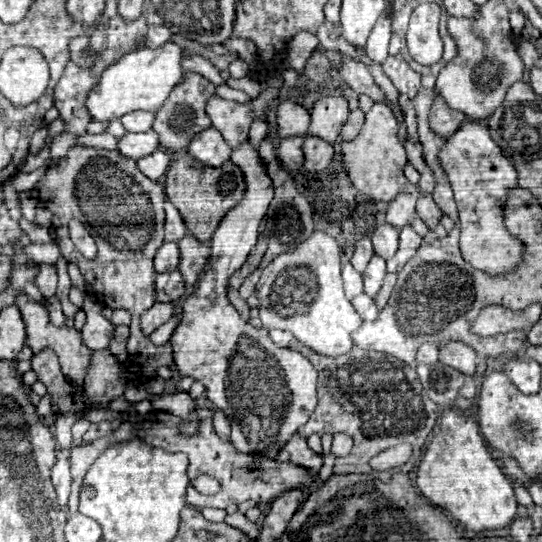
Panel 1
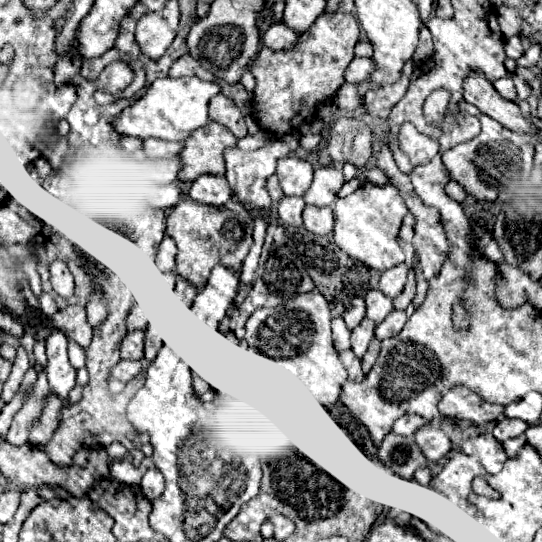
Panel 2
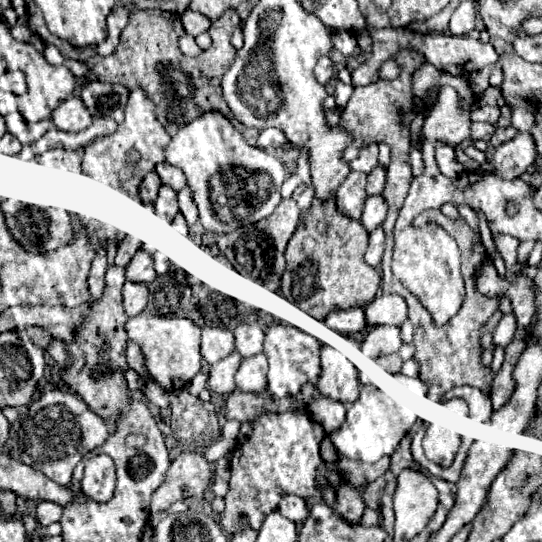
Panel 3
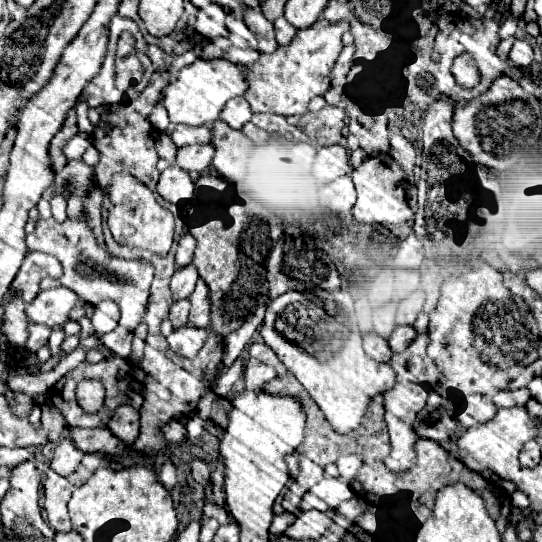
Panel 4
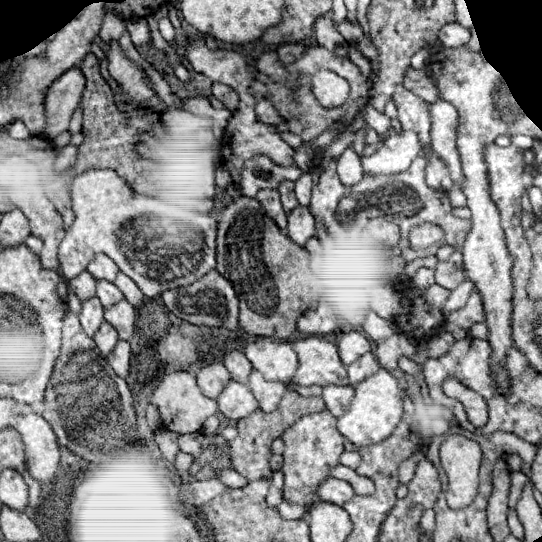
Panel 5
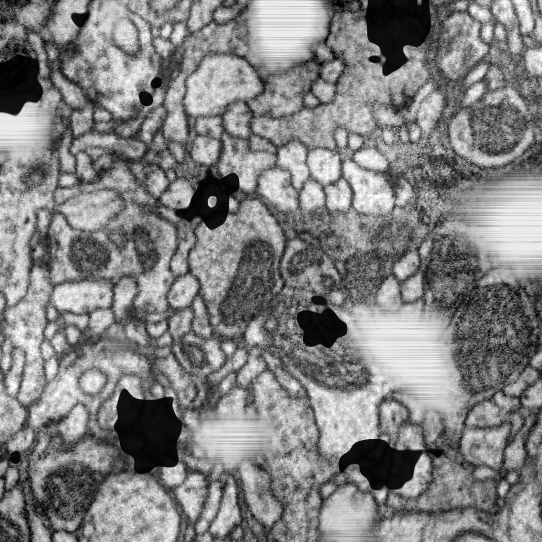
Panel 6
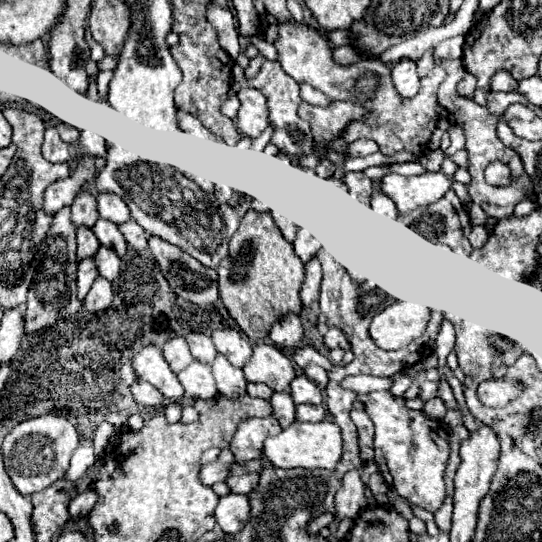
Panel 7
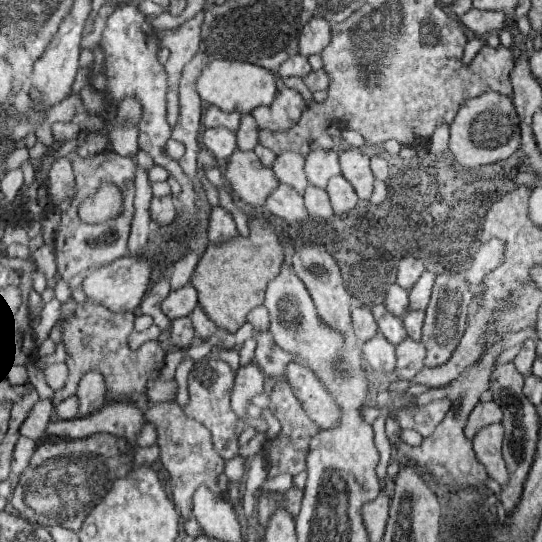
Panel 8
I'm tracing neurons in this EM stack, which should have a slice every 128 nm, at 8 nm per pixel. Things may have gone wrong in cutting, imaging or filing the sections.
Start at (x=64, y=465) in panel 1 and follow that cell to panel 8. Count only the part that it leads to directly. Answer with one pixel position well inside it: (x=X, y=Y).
(x=91, y=391)

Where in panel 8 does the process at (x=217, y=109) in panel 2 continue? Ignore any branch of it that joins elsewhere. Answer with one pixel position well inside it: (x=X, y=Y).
(x=247, y=135)

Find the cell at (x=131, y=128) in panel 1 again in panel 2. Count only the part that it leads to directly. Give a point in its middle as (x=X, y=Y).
(x=154, y=149)

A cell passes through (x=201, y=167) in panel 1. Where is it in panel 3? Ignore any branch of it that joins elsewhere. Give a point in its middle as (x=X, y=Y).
(x=324, y=270)

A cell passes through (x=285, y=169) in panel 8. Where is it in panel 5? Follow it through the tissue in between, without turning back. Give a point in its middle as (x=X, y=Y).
(x=268, y=394)

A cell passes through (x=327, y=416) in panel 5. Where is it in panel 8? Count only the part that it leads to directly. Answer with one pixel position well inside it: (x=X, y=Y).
(x=286, y=111)

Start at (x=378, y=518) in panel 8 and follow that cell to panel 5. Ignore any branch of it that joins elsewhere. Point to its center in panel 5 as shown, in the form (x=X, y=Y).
(x=64, y=94)

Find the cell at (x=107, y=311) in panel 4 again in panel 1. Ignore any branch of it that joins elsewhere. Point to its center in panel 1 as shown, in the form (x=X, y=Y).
(x=98, y=333)

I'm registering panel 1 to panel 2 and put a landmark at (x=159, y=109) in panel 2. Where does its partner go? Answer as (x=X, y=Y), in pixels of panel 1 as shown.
(x=144, y=78)

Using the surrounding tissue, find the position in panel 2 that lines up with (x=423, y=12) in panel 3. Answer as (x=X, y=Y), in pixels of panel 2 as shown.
(x=49, y=509)

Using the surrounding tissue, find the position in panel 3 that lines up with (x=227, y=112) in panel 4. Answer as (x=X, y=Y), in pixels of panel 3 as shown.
(x=335, y=408)

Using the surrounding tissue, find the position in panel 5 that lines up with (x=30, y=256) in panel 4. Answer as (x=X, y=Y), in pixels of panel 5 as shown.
(x=449, y=174)

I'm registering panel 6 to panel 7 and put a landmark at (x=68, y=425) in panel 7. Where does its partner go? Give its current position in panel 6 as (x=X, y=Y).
(x=455, y=152)

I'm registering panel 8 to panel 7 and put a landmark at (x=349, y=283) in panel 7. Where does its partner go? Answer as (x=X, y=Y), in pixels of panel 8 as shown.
(x=144, y=256)

